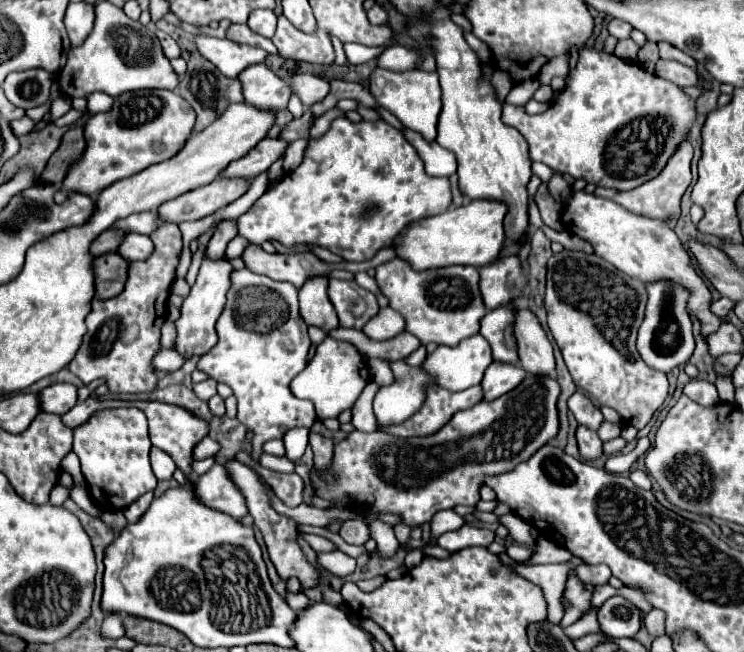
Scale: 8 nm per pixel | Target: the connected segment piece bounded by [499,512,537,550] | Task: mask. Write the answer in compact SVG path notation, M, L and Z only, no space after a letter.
M509 512L509 514L501 516L499 520L501 520L501 524L503 524L503 526L507 526L509 534L513 536L513 540L517 540L519 544L531 546L533 550L537 548L535 538L531 538L531 534L529 534L529 530L531 530L531 524L529 524L529 522L525 522L523 518L519 518L519 516L517 516L517 514L513 514L513 512Z

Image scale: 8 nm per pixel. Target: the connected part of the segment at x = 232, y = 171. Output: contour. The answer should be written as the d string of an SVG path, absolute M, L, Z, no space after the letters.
M265 138L261 140L253 150L249 150L243 158L233 160L223 172L223 178L245 178L245 180L253 180L257 174L265 172L279 156L285 154L285 148L289 146L289 142L283 140L271 140Z

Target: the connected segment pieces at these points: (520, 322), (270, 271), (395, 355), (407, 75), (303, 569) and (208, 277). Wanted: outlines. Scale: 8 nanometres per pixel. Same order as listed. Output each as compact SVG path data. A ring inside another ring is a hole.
M525 308L517 310L515 334L519 344L519 366L529 376L555 376L553 346L539 320Z
M247 244L241 254L245 266L257 274L265 274L273 280L285 280L301 288L311 276L327 276L333 264L327 264L313 256L311 252L287 252L287 254L267 254L257 244Z
M339 326L333 332L329 332L329 336L333 336L335 340L353 342L353 346L357 346L357 350L369 358L403 360L419 346L417 338L413 338L409 332L399 334L397 338L393 338L393 342L373 342L373 340L367 340L367 336L361 334L359 330L347 330Z
M375 68L373 74L369 76L369 82L371 82L371 94L379 106L395 114L403 126L419 132L427 142L435 142L437 118L441 112L441 86L437 72L423 72L423 70L389 72Z
M235 458L227 460L223 466L225 466L225 470L229 472L229 478L233 480L233 484L235 484L235 486L239 488L239 492L245 496L247 510L249 510L249 514L253 516L255 526L261 530L263 540L265 540L265 544L267 544L269 558L273 560L273 564L275 564L277 572L281 574L281 578L287 580L287 578L291 578L291 576L297 576L297 578L301 580L301 586L303 586L303 588L315 586L319 574L317 574L317 570L305 560L305 556L303 556L303 552L301 552L301 548L299 548L299 544L297 544L297 528L295 528L297 524L295 524L293 520L285 518L285 516L279 516L279 514L271 508L269 496L267 496L263 484L259 482L259 478L255 476L255 472L253 472L249 466L245 466L243 462L239 462L239 460L235 460Z
M203 258L201 270L197 274L195 284L191 286L189 296L185 298L183 306L181 306L181 316L175 322L175 330L177 330L177 338L175 338L175 346L173 350L179 352L185 360L193 358L193 356L201 356L205 352L209 352L215 344L217 344L217 334L215 334L215 322L225 306L225 294L229 288L229 274L231 274L231 264L227 262L227 258L223 260L207 260Z

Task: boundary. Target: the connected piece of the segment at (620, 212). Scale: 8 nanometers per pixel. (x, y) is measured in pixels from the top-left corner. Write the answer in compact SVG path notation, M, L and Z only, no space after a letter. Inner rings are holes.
M583 190L573 192L571 200L567 202L563 210L561 220L567 232L587 240L601 258L611 262L617 270L625 272L627 276L643 284L665 280L665 282L675 282L679 286L685 286L685 290L689 292L687 308L689 308L689 314L699 318L701 336L707 340L709 334L719 330L719 324L723 324L723 320L711 312L711 290L705 278L699 274L693 256L685 248L685 244L679 240L679 236L669 228L667 222L629 212L627 208L623 208L621 204L613 200L587 194Z

